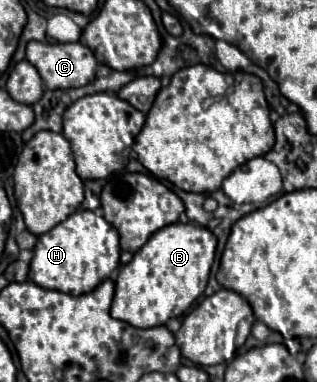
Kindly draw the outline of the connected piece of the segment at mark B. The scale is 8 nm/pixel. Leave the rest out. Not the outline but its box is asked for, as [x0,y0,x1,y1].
[110,224,216,328]

